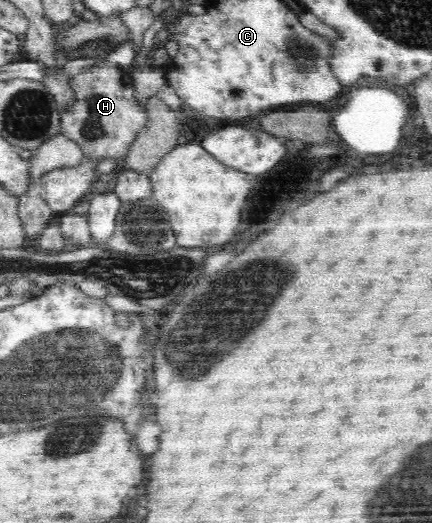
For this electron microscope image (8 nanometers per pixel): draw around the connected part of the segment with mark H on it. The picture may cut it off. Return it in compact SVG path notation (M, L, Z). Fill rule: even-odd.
M102 60L82 73L73 75L70 86L74 92L74 103L61 109L60 134L74 140L82 148L83 156L98 161L112 158L116 160L116 170L121 169L129 147L147 122L145 105L137 103L130 75L118 64Z

